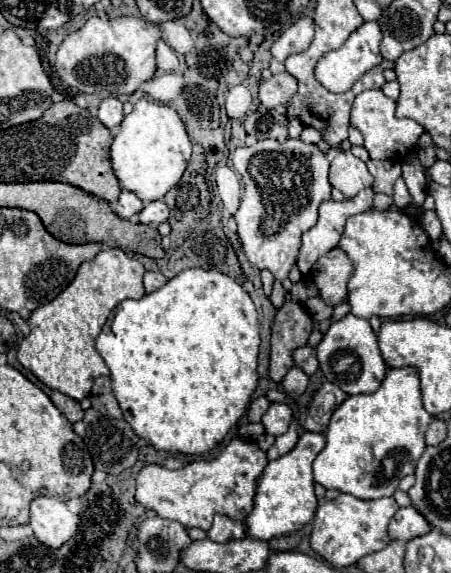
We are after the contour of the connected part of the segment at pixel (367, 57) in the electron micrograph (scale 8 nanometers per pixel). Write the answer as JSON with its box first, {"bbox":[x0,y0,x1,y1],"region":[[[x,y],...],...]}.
{"bbox":[314,21,382,93],"region":[[[376,21],[364,23],[362,27],[358,27],[358,29],[348,37],[348,41],[346,41],[340,49],[326,53],[326,55],[316,63],[316,69],[314,69],[316,79],[318,79],[328,91],[332,91],[332,93],[344,93],[344,91],[348,91],[368,69],[380,65],[380,61],[382,61],[382,55],[380,55],[380,49],[378,49],[378,47],[380,47],[380,39],[382,39],[382,35],[380,35],[378,23],[376,23]]]}

